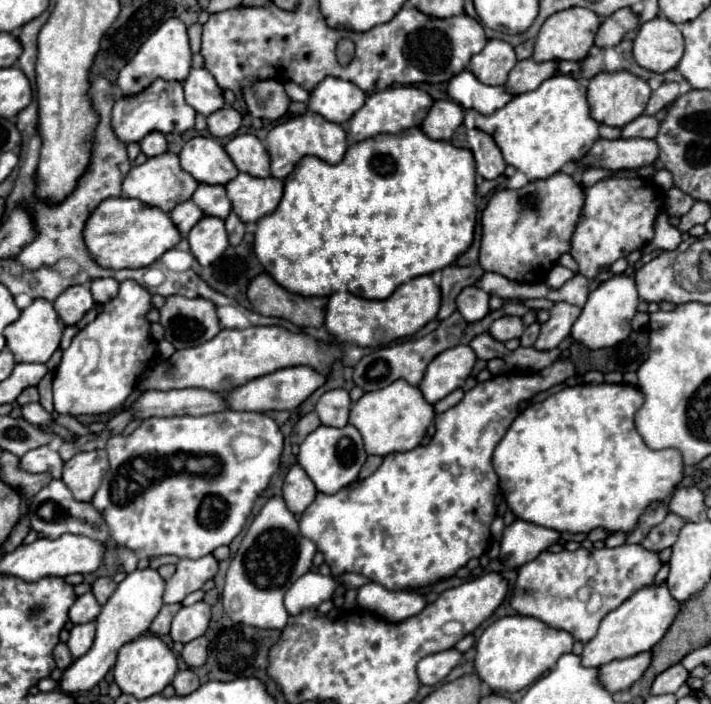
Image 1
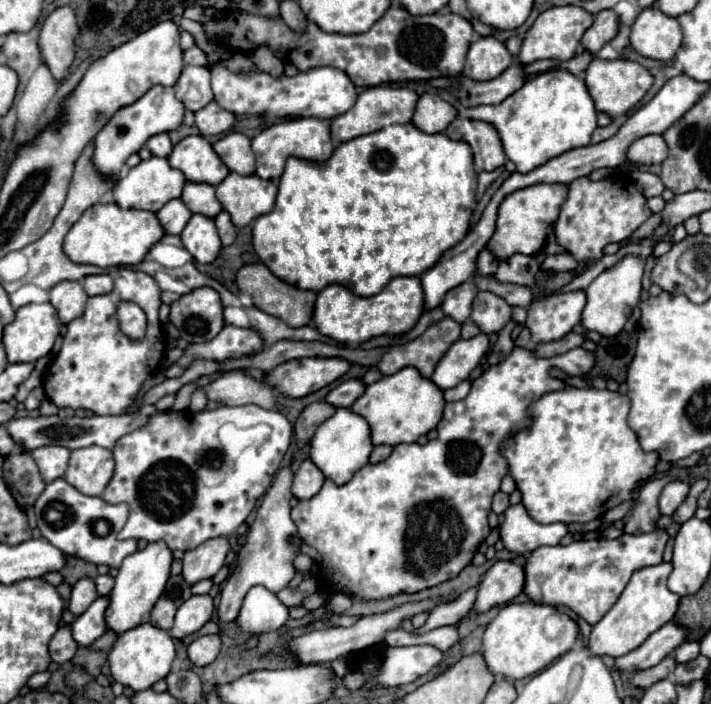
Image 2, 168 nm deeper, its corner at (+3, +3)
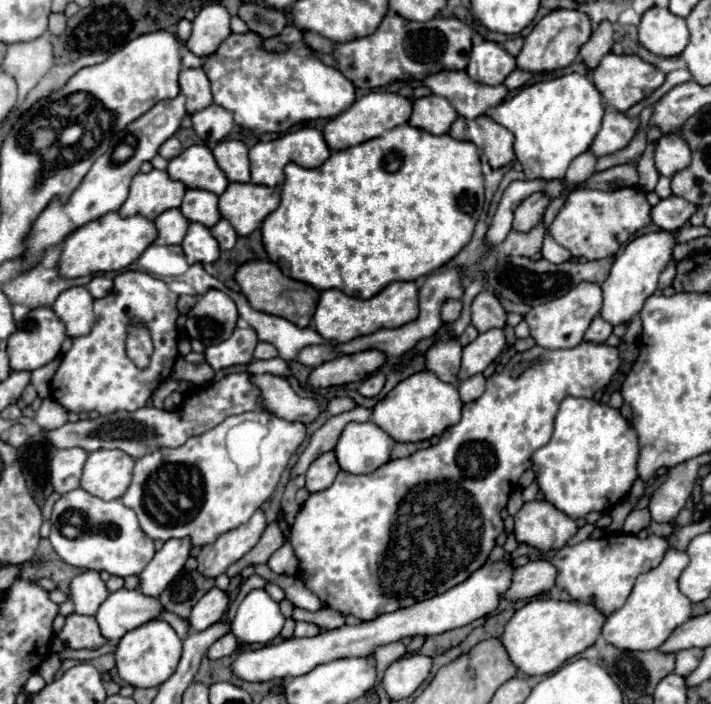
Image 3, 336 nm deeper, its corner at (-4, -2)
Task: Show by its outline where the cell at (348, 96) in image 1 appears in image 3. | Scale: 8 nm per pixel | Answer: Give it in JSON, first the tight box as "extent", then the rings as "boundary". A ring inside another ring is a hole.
{"extent":[202,25,354,133],"boundary":[[[286,25],[278,39],[286,43],[284,51],[266,51],[262,35],[254,31],[230,33],[212,55],[204,57],[202,69],[210,79],[214,103],[230,111],[236,125],[252,133],[280,133],[302,121],[332,119],[354,103],[352,81],[324,65],[304,43],[300,29]]]}

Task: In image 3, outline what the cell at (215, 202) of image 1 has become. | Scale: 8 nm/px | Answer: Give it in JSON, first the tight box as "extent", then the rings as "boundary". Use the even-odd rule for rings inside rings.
{"extent":[180,189,220,227],"boundary":[[[188,189],[180,205],[180,211],[188,221],[196,221],[206,227],[212,227],[220,219],[218,195],[202,189]]]}

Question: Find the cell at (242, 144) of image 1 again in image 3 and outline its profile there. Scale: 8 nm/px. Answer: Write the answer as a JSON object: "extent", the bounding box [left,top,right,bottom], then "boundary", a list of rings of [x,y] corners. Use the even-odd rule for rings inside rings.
{"extent":[212,141,250,183],"boundary":[[[220,141],[212,155],[218,167],[224,171],[228,181],[232,183],[248,183],[250,181],[250,167],[248,167],[248,147],[242,141]]]}

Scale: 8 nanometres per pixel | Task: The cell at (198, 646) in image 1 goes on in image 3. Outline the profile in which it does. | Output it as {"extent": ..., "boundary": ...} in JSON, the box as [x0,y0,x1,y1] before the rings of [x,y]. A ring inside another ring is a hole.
{"extent":[208,633,238,659],"boundary":[[[226,633],[224,637],[220,637],[210,649],[208,649],[208,657],[210,659],[220,659],[220,657],[228,657],[238,649],[238,639],[232,633]]]}

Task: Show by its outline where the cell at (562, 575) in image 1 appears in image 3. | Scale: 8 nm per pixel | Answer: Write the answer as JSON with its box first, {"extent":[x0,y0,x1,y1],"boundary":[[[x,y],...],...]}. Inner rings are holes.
{"extent":[552,533,668,615],"boundary":[[[616,533],[606,535],[602,539],[586,539],[578,545],[564,545],[552,557],[552,563],[558,569],[556,587],[568,591],[572,599],[592,601],[604,615],[614,613],[628,599],[634,581],[640,573],[654,569],[668,549],[668,541],[664,537],[648,535],[644,539],[636,535]]]}

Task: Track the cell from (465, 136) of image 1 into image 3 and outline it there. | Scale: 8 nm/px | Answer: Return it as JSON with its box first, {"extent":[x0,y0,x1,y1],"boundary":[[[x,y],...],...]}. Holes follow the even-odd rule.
{"extent":[449,115,514,169],"boundary":[[[480,115],[474,120],[459,116],[449,134],[455,139],[470,141],[481,147],[484,151],[481,162],[488,163],[492,169],[500,169],[514,159],[514,135],[488,115]]]}

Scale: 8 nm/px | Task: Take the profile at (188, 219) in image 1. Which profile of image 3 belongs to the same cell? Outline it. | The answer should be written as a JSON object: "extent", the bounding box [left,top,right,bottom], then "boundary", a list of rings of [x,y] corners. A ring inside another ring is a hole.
{"extent":[154,209,188,245],"boundary":[[[172,209],[164,211],[154,225],[158,229],[154,245],[180,245],[188,229],[188,219],[184,219],[180,209]]]}

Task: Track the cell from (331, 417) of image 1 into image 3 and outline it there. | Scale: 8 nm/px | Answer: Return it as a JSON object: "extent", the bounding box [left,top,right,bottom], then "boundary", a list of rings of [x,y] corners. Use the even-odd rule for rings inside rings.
{"extent":[360,371,386,397],"boundary":[[[378,371],[376,375],[370,375],[362,385],[360,385],[360,395],[364,395],[364,397],[376,397],[380,391],[382,391],[382,387],[384,387],[384,383],[386,383],[386,373],[384,371]]]}

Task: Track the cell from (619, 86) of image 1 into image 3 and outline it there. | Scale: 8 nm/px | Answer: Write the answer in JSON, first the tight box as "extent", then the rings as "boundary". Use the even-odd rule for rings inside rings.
{"extent":[592,53,666,111],"boundary":[[[614,53],[604,55],[600,65],[592,71],[594,85],[598,87],[602,97],[618,111],[626,111],[638,101],[642,101],[646,95],[650,95],[664,83],[664,77],[666,75],[656,65],[640,59],[638,55],[614,55]]]}

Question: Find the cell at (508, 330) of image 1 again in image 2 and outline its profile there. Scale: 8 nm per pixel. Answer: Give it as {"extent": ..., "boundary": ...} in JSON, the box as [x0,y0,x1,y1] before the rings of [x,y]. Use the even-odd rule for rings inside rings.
{"extent":[471,292,513,334],"boundary":[[[479,292],[473,302],[471,320],[481,328],[481,332],[495,334],[511,320],[511,310],[513,308],[493,292]]]}

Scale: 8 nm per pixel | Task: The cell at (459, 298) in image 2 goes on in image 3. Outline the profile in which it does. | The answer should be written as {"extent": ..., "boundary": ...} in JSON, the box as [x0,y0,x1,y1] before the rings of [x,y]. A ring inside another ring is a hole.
{"extent":[440,299,462,323],"boundary":[[[450,299],[450,301],[446,301],[446,303],[442,305],[440,317],[442,317],[444,323],[452,323],[452,321],[456,321],[456,319],[460,317],[460,311],[462,311],[462,303]]]}

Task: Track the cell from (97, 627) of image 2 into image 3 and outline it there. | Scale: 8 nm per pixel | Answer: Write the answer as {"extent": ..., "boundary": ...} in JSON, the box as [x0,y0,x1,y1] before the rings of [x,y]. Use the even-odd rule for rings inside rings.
{"extent":[96,589,164,641],"boundary":[[[120,589],[100,605],[96,621],[108,641],[118,641],[124,633],[156,619],[160,613],[164,613],[164,607],[160,607],[158,597],[140,595],[138,589]]]}

